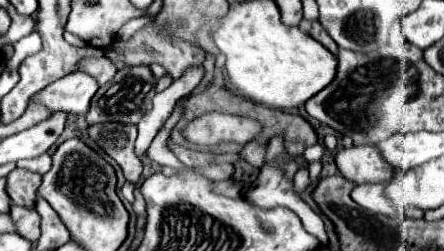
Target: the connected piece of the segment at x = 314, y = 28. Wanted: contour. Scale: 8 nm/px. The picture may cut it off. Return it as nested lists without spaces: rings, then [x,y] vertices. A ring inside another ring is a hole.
[[[301,20],[301,26],[299,26],[305,34],[313,36],[317,42],[321,42],[331,54],[339,54],[339,46],[333,42],[333,38],[323,30],[323,26],[319,22],[309,22],[309,20]]]

